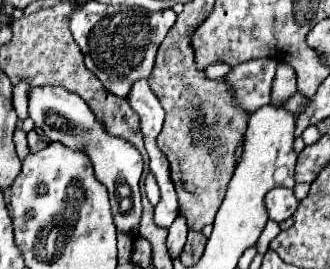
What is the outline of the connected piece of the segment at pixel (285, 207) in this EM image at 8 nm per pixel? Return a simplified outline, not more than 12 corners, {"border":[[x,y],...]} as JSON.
{"border":[[288,187],[266,195],[268,215],[276,223],[292,217],[300,201]]}

